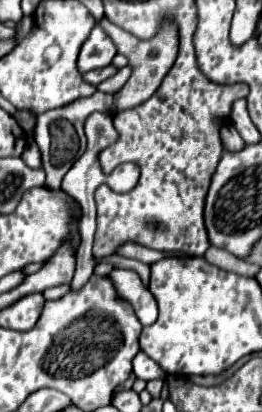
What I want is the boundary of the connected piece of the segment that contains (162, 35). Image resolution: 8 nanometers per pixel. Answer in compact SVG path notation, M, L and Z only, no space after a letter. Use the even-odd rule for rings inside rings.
M106 17L100 19L100 27L102 27L102 29L110 35L110 39L114 41L117 53L128 57L128 65L132 67L130 79L128 79L126 85L114 95L114 105L112 105L112 111L110 111L110 113L116 115L118 111L134 109L134 107L138 107L142 101L146 101L146 99L152 97L152 93L158 89L158 85L162 83L166 71L172 67L172 63L174 63L174 59L176 59L179 39L178 35L176 35L176 31L174 31L176 27L168 27L168 25L164 25L162 31L160 31L154 39L150 39L150 41L136 39L136 37L130 35L128 31L124 31L124 29L120 29L118 25L114 25L112 21L108 21Z

